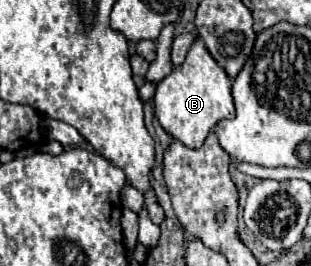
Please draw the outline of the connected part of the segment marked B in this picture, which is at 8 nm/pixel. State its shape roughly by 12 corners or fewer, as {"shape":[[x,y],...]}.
{"shape":[[198,36],[156,88],[160,126],[188,148],[234,116],[228,74]]}

